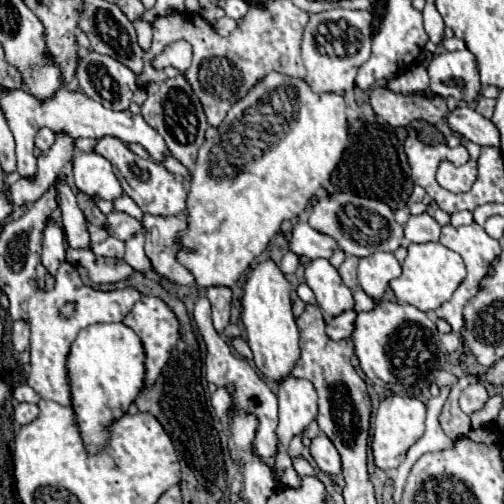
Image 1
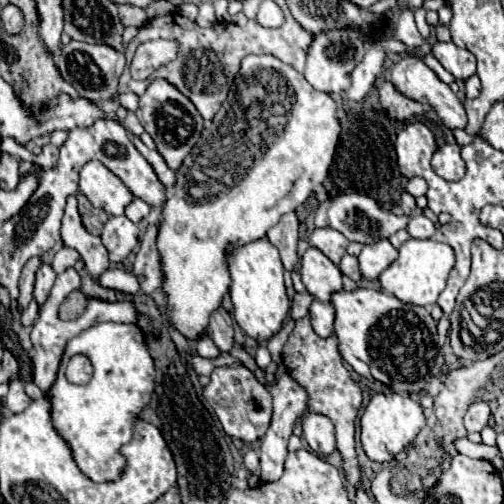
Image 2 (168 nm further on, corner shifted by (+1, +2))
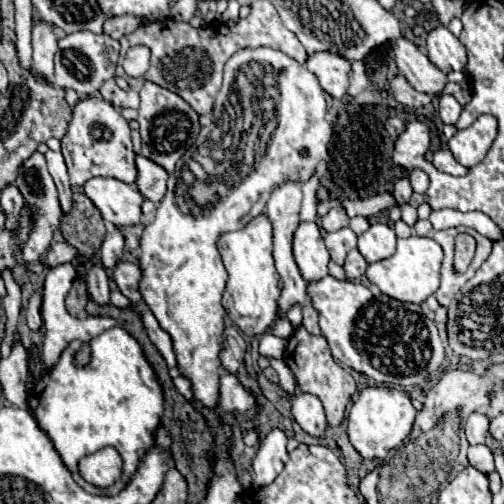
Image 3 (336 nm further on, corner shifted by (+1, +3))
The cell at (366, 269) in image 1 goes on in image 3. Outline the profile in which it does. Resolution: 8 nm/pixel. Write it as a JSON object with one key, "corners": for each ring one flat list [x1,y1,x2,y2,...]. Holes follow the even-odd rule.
{"corners":[[373,223,363,235,359,235,359,253,367,263,391,257,395,253,395,231,385,223]]}

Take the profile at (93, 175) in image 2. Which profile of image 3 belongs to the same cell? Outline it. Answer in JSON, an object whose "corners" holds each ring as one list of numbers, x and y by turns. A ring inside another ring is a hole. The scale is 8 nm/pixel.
{"corners":[[95,177,85,183,85,195,95,203,103,219,115,227,141,223,143,197,137,187,111,177]]}

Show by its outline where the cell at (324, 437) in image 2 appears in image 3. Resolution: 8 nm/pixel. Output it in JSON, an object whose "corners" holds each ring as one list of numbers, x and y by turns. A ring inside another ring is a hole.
{"corners":[[297,391,291,397,291,413,303,431,307,431,313,437,323,435,327,427,327,419,325,419,325,411,319,397,315,397,313,393]]}

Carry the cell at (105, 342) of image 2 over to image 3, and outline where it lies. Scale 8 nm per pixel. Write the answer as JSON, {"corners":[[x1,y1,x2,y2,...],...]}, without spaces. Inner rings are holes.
{"corners":[[111,327,107,331,103,331,101,335,97,335,95,339,89,341,91,345,91,361,83,367,75,365,75,353,81,347,81,341,73,341,69,343,69,347,63,351,61,359,57,361,55,367,51,367,41,381,35,385,33,395,29,397,29,409,33,413,33,417,37,419,39,427,47,433,47,437,51,439,55,451,59,453,61,461,65,463,65,467,71,471,75,483,95,495,115,495,119,493,127,481,133,477,135,469,139,467,139,461,143,459,143,453,147,453,147,449,151,449,151,445,155,445,155,433,157,427,161,423,163,417,163,391,161,385,157,381,155,371,151,369,151,365,147,363,143,349,139,347,139,343,121,327],[103,447,115,447,123,459,123,475,121,479,107,487,107,489,99,489,93,487,89,483,83,481,83,477,77,471,77,463,81,457,91,455]]}

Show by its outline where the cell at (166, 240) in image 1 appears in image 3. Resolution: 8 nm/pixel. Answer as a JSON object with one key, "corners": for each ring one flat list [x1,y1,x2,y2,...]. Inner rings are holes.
{"corners":[[117,263,111,279,117,283,117,287,133,303,134,307,141,305,143,299,138,291,141,269,137,263]]}

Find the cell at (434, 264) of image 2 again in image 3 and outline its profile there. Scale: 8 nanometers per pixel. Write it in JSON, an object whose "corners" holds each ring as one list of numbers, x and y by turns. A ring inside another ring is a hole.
{"corners":[[429,237,397,239,397,251,393,257,371,263,367,267,367,279,379,287,379,291,391,299,405,303,423,303,439,289,439,267,443,261,441,247]]}

